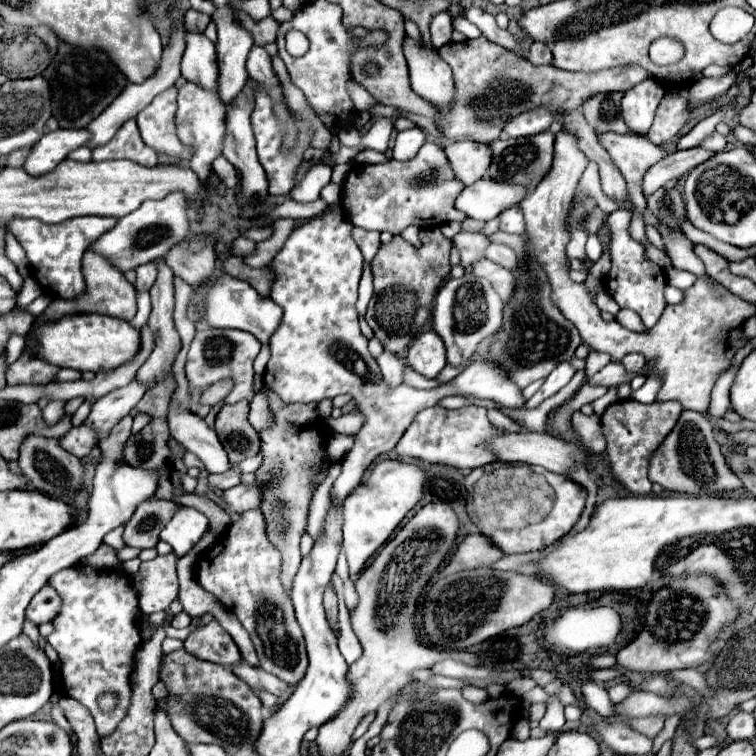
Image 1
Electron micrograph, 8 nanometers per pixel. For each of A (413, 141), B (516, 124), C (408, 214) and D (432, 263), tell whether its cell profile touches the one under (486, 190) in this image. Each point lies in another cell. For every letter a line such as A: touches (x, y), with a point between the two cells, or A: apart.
A: apart
B: apart
C: touches (454, 205)
D: apart

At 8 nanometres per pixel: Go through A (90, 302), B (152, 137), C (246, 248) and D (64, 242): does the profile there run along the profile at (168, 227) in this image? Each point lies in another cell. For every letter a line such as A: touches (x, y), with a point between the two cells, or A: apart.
A: touches (107, 257)
B: apart
C: apart
D: touches (103, 233)

